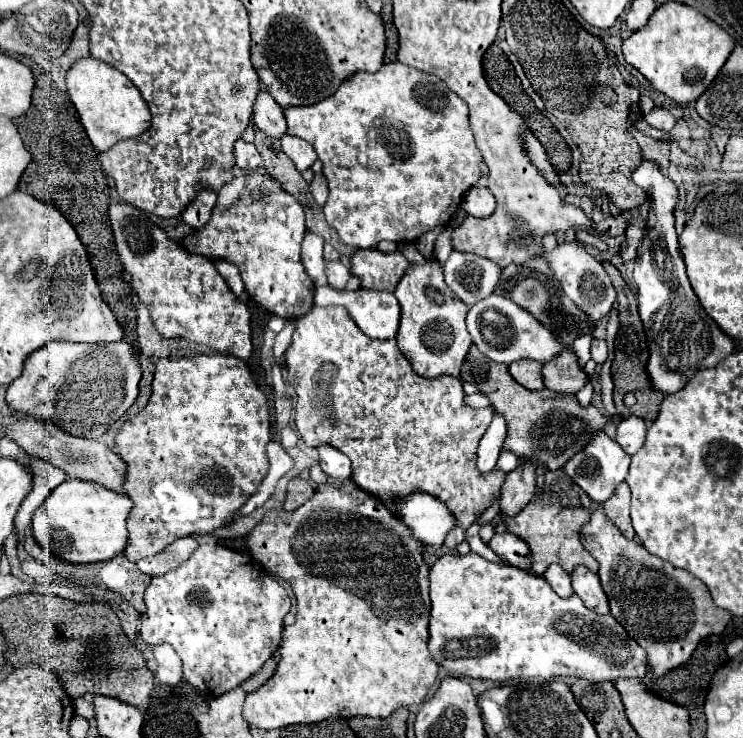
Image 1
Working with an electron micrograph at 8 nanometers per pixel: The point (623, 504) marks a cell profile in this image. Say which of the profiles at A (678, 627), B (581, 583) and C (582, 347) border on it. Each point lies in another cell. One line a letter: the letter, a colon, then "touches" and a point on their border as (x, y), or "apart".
A: touches (615, 524)
B: apart
C: apart

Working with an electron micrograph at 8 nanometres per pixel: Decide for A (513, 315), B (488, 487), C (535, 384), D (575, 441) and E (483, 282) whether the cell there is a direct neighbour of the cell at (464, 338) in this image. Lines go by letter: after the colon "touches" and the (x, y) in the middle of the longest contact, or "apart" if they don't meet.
A: touches (466, 325)
B: touches (414, 369)
C: apart
D: touches (464, 360)
E: touches (450, 288)

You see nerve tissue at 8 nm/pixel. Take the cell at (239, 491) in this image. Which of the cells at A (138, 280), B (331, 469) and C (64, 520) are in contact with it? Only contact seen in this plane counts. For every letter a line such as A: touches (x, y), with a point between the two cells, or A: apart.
A: touches (233, 355)
B: apart
C: touches (126, 521)

